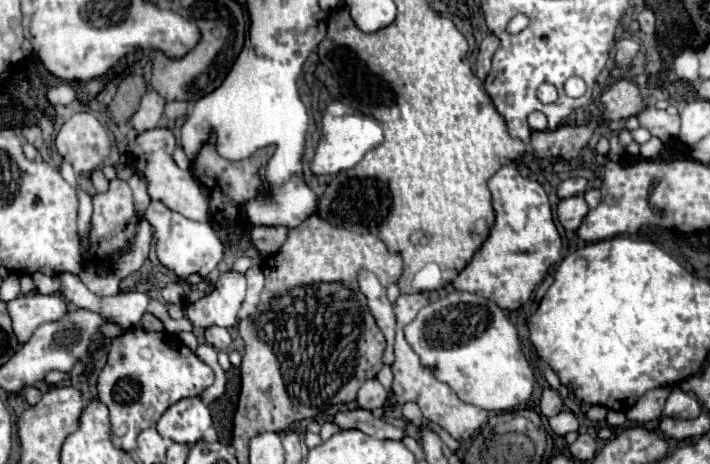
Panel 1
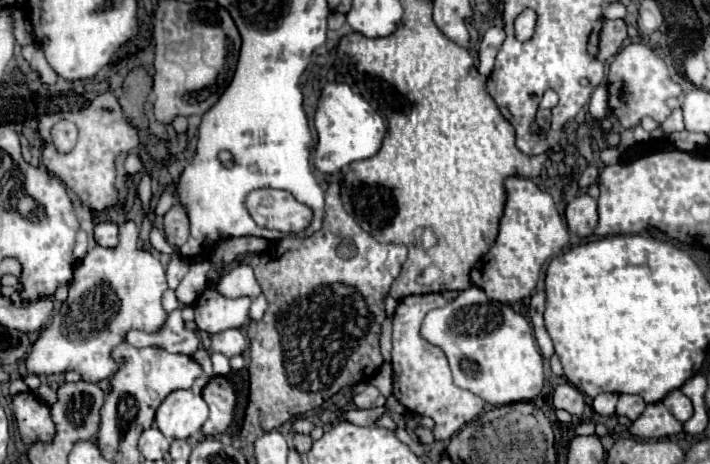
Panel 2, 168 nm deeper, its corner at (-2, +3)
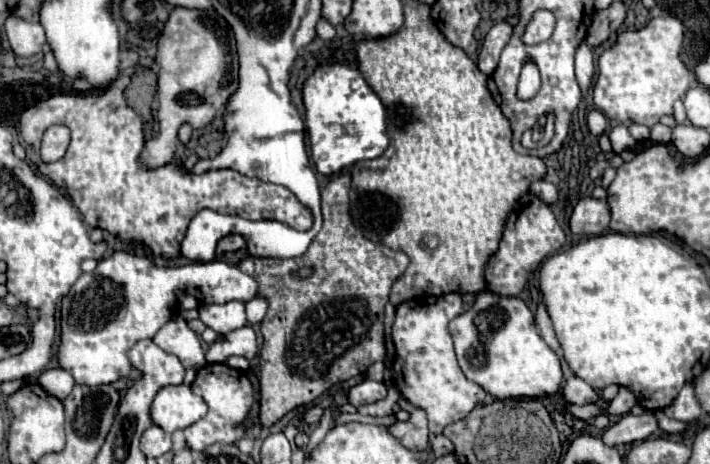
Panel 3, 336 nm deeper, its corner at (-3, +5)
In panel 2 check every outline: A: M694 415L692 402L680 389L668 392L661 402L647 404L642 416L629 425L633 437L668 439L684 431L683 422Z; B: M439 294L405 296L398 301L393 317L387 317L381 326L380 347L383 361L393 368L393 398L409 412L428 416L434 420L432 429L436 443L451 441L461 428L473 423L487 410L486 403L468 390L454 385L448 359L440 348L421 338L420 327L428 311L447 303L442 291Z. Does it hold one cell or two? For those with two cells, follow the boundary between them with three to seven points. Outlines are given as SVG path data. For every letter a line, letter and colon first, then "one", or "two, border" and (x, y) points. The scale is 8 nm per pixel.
A: two, border (661, 400), (661, 403), (669, 413), (682, 423)
B: two, border (393, 317), (391, 319), (391, 362)

